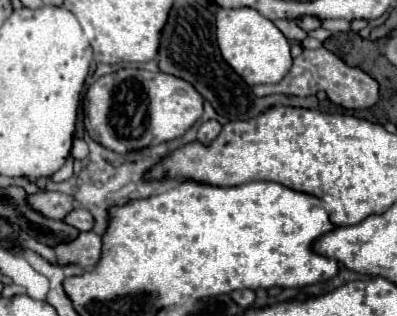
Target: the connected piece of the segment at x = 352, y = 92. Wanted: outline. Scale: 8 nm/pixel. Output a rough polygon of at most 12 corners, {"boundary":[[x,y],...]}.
{"boundary":[[326,48],[304,50],[256,96],[324,90],[348,110],[378,102],[378,82]]}

